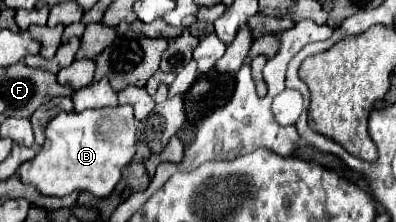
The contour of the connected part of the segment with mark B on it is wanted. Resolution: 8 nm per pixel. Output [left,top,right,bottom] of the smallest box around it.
[17,105,135,197]

